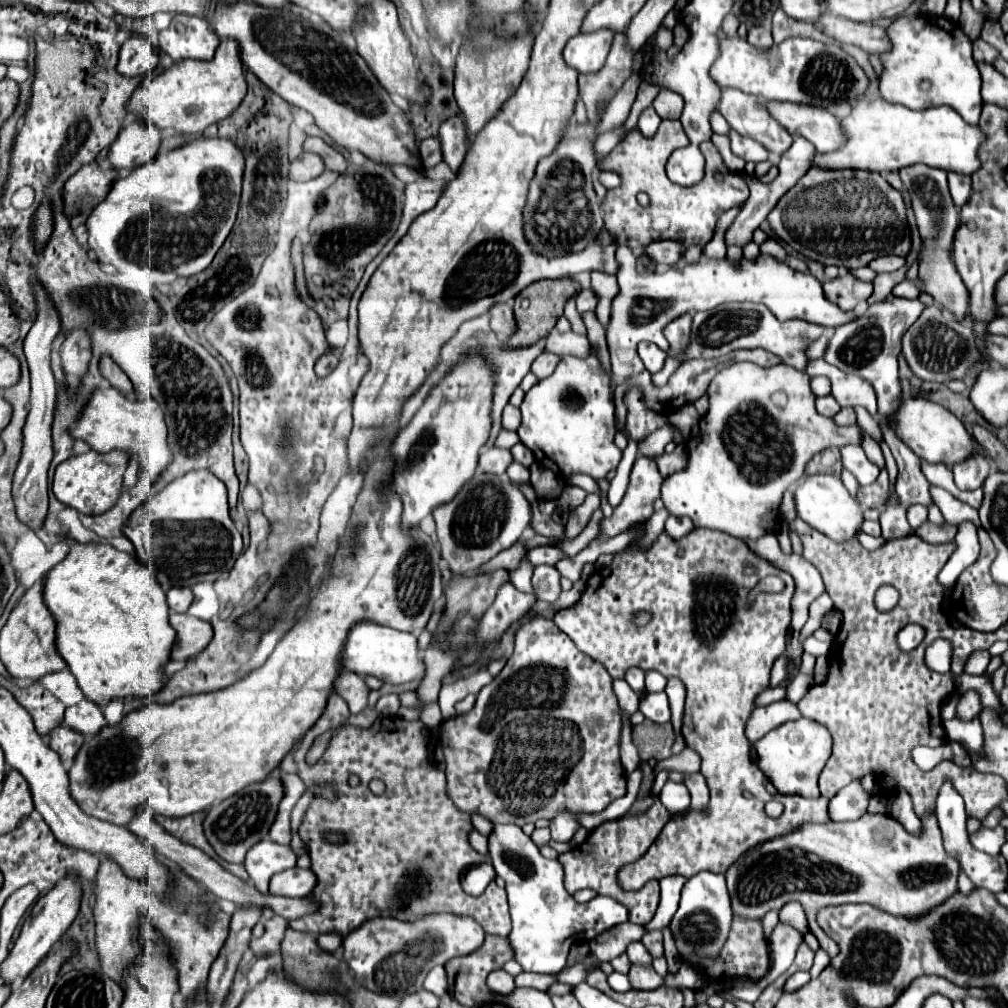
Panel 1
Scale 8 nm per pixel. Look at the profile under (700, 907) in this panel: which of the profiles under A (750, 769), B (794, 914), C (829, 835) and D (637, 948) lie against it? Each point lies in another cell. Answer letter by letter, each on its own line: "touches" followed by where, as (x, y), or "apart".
A: touches (706, 870)
B: apart
C: touches (728, 894)
D: apart

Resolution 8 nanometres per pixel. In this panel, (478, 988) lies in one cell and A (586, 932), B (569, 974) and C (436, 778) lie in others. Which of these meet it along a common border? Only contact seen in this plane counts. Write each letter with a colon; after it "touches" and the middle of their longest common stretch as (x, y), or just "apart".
A: touches (510, 947)
B: apart
C: touches (496, 935)

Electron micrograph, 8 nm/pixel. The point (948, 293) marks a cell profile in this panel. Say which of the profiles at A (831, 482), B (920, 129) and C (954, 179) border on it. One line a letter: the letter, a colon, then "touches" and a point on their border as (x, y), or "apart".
A: apart
B: touches (923, 164)
C: touches (950, 194)

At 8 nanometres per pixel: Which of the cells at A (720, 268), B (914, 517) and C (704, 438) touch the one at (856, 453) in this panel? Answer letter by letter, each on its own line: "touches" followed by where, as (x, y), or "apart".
A: apart
B: apart
C: touches (849, 443)

